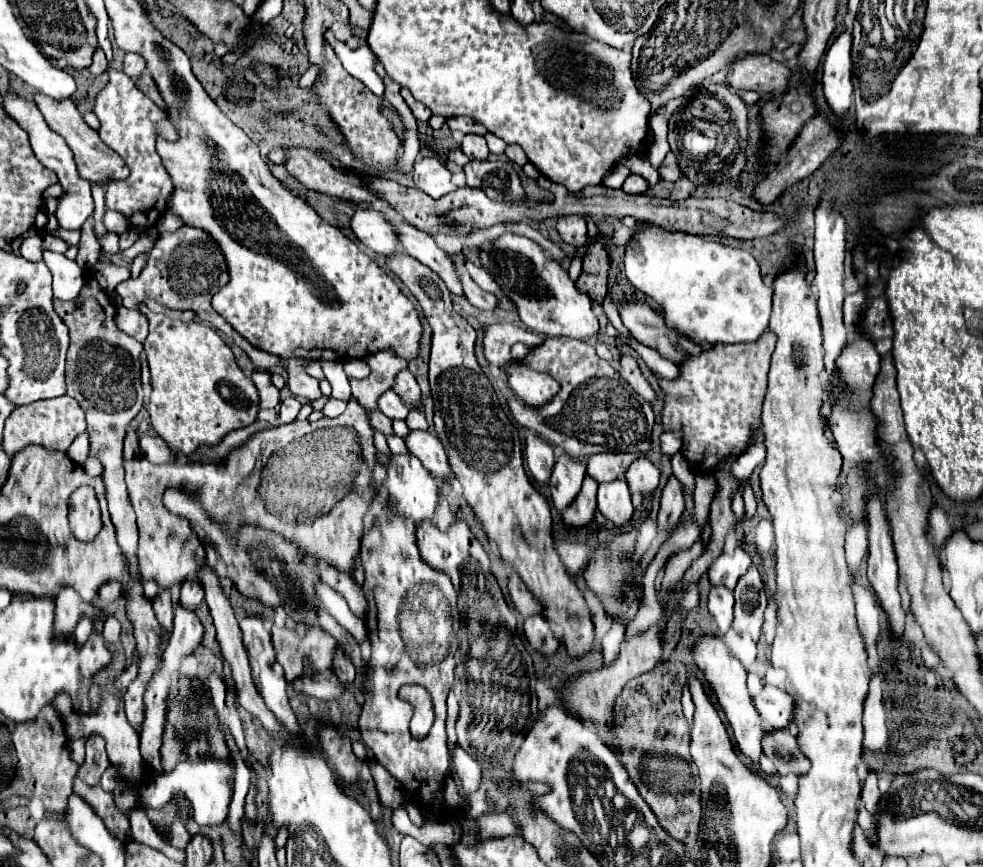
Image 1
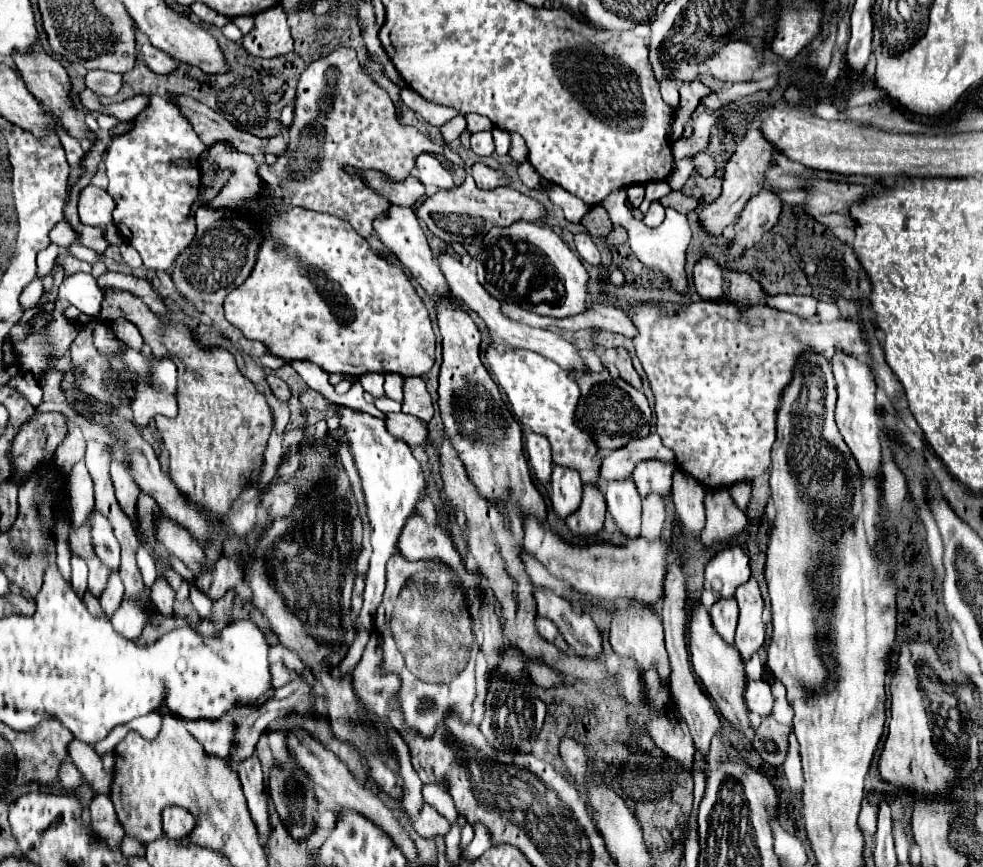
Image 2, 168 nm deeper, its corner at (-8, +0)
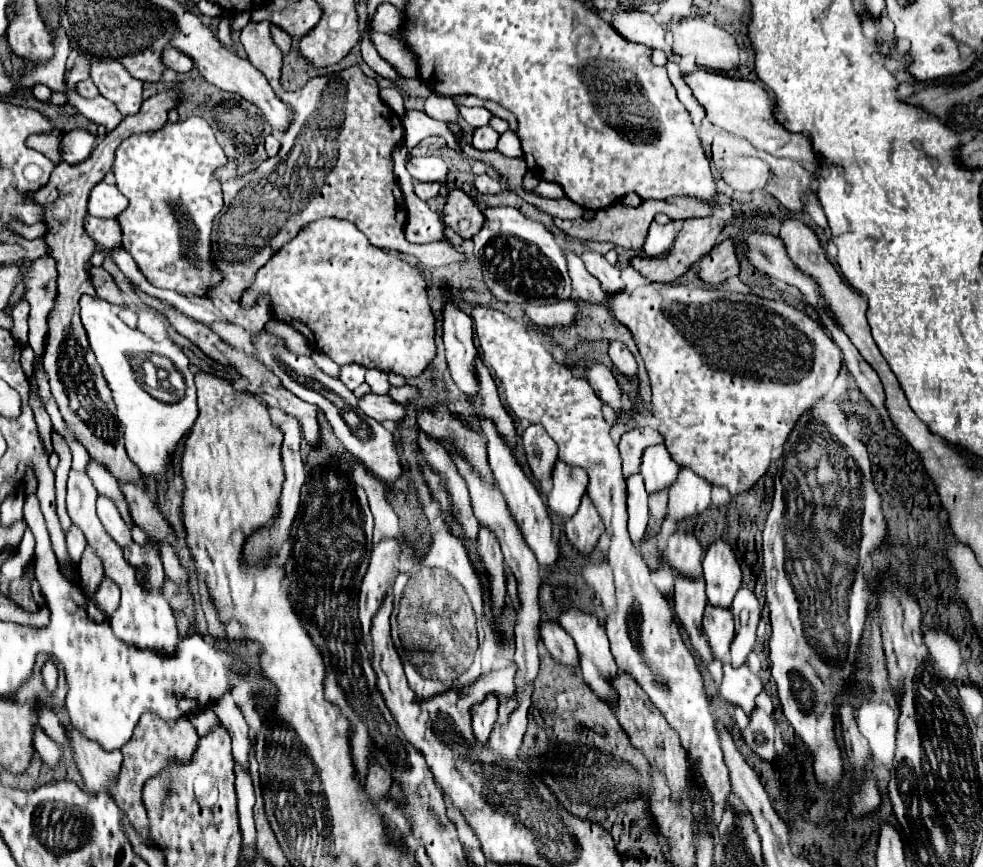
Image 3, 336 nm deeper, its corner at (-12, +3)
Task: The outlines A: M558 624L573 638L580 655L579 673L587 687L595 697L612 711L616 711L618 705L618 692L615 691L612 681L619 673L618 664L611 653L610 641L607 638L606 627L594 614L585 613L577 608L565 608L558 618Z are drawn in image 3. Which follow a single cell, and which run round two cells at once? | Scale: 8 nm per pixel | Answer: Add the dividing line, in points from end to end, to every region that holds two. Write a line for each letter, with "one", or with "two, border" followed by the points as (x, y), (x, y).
A: one

